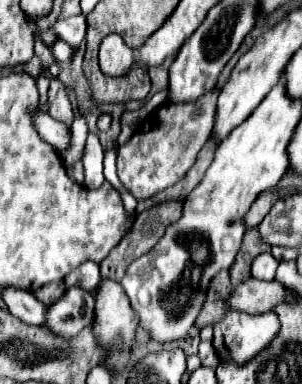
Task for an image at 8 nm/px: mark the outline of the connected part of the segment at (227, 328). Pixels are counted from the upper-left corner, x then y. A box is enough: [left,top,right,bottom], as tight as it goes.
[213,312,281,364]

